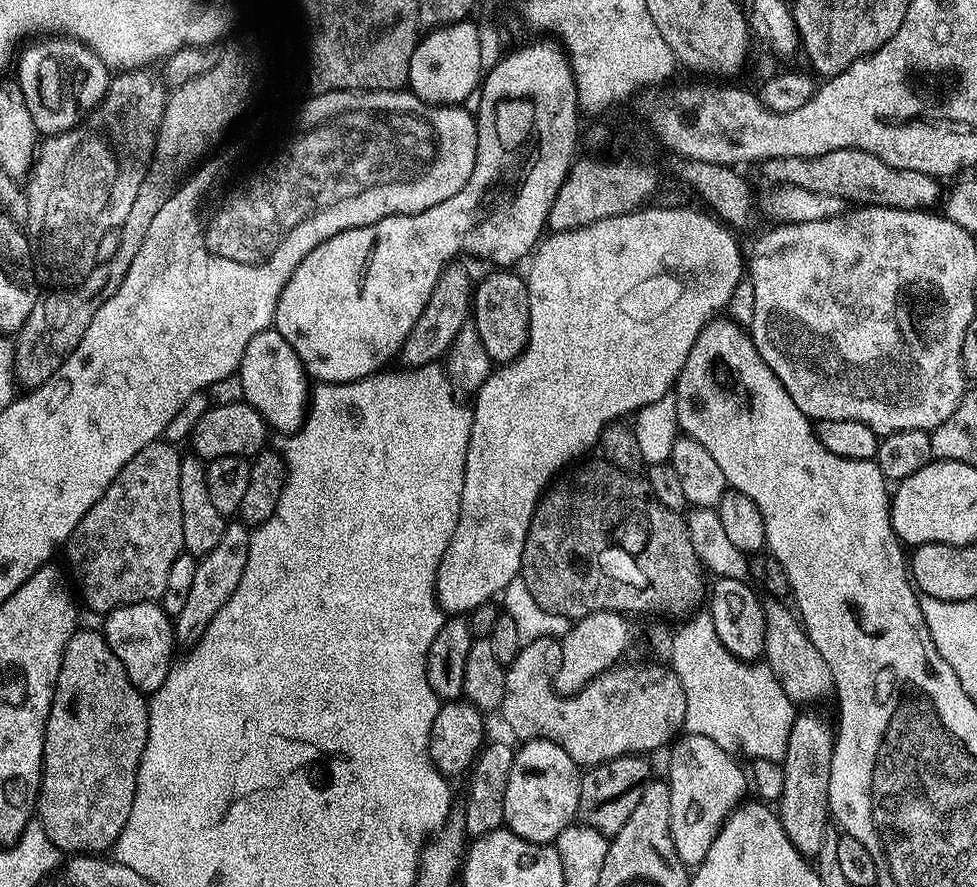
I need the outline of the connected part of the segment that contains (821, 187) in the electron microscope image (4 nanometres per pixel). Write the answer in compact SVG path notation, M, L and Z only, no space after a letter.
M857 148L830 150L820 157L774 158L763 161L758 169L769 180L769 185L801 188L818 194L834 194L856 206L932 210L942 200L941 181L937 177L922 174L918 170L895 168L882 162L882 158Z

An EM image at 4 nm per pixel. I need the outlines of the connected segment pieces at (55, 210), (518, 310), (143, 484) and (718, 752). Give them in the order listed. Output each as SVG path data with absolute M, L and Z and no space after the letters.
M148 68L120 70L109 79L108 89L99 104L77 127L59 132L57 136L45 135L39 141L26 184L29 200L26 235L28 245L32 247L32 267L36 269L36 279L41 285L75 286L92 273L97 265L98 242L102 234L126 222L138 186L142 186L142 178L156 149L165 99L166 85L157 73L155 76Z
M496 270L484 281L477 283L472 298L471 319L482 346L497 365L509 364L524 353L528 346L528 327L530 326L530 298L528 282L523 275L515 276L512 270Z
M159 439L152 444L147 444L145 448L138 450L138 454L134 454L134 458L130 458L130 462L126 462L126 466L122 466L119 474L104 489L102 498L98 502L94 502L94 506L90 506L90 510L86 510L86 514L78 522L78 526L74 526L74 530L66 542L69 564L67 564L67 567L70 569L70 572L70 567L72 567L73 573L71 572L71 575L74 577L74 584L78 589L79 599L89 608L107 614L127 604L146 604L159 601L166 590L166 578L170 578L170 566L174 566L174 562L180 557L180 553L184 551L184 535L182 534L182 490L180 489L182 486L182 466L180 465L182 452L179 452L174 445L164 443L165 441L163 439Z
M684 734L679 737L671 745L670 753L672 752L672 757L668 760L668 776L666 775L666 783L668 785L668 789L670 790L670 834L673 838L673 850L675 852L675 859L680 859L681 865L689 864L689 866L695 866L701 864L703 860L706 858L706 854L710 850L710 846L714 842L714 838L720 832L720 828L723 826L724 821L728 819L729 816L732 815L733 812L736 811L737 808L740 807L742 801L745 799L744 796L744 776L746 780L746 772L739 768L738 765L735 764L733 757L729 755L729 753L724 752L719 748L718 745L711 741L710 738L700 737L695 735Z

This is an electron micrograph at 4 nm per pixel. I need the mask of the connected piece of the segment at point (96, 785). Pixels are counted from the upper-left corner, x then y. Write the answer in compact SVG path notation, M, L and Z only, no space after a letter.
M78 630L66 642L66 650L62 654L62 666L58 670L58 682L54 686L54 698L50 706L50 714L44 731L44 769L40 775L40 796L36 799L38 823L44 827L50 842L64 854L104 854L115 845L126 826L126 818L130 818L130 806L134 806L136 793L136 775L142 758L142 750L148 737L148 700L145 693L139 692L130 682L126 674L126 666L118 662L118 654L110 650L103 632L86 632Z

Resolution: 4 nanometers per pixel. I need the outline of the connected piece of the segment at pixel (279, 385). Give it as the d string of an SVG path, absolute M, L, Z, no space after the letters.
M269 330L250 340L240 363L239 380L243 399L257 408L275 431L277 428L283 434L291 434L303 425L310 408L310 377L282 334Z

